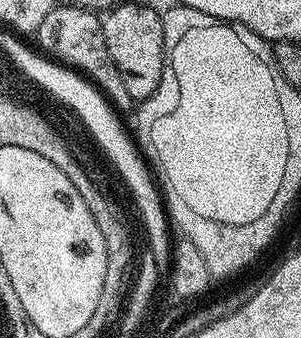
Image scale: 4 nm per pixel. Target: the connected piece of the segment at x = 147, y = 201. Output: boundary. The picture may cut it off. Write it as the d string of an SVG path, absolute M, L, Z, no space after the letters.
M35 50L32 54L26 54L26 56L22 56L22 60L24 60L22 66L28 66L29 77L32 81L38 80L39 86L45 86L52 92L58 93L58 96L67 99L69 104L73 104L74 108L77 108L78 112L82 113L86 123L90 124L90 128L94 132L97 132L98 140L105 144L105 148L109 149L110 156L120 165L130 184L134 184L134 188L138 188L138 196L142 196L142 208L146 208L146 220L150 220L149 239L154 246L152 254L155 256L155 262L158 266L165 265L172 256L172 239L170 240L169 234L166 233L168 216L164 211L159 189L156 187L135 141L131 137L130 140L126 137L126 132L122 129L121 122L118 121L120 119L119 113L115 111L110 101L85 76L55 62L53 59L47 58L41 51Z

